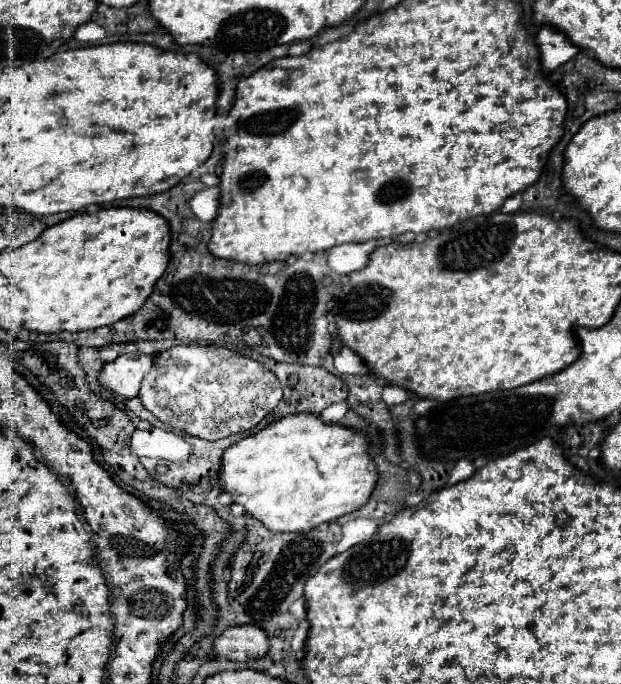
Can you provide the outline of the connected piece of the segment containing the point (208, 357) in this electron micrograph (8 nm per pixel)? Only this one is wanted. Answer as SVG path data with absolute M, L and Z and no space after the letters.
M190 344L174 346L156 356L152 372L142 380L140 398L144 408L148 408L164 424L182 430L190 436L198 436L202 440L220 440L254 428L266 414L270 414L278 406L282 398L282 386L262 362L242 356L232 348Z

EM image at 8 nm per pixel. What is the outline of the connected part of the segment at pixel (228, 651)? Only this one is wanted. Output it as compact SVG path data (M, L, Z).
M246 624L246 626L226 628L226 632L214 640L214 648L218 658L250 662L266 656L270 648L270 640L268 634L258 626Z

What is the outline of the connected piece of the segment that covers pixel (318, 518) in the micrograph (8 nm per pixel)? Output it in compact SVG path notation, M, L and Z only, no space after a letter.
M310 412L288 414L224 452L220 484L268 530L308 532L368 502L380 478L368 448L368 438L354 428L324 422Z

